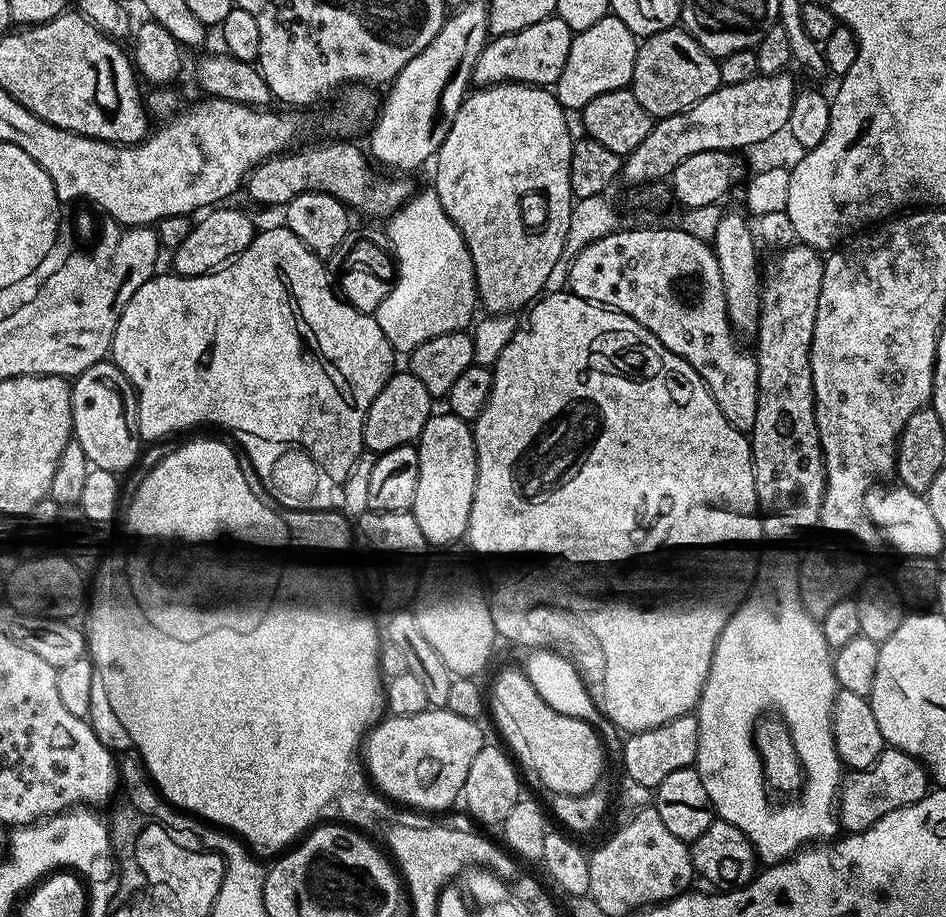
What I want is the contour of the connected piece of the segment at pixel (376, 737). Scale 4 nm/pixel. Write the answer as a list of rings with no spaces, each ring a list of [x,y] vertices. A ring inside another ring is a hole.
[[[446,706],[443,708],[429,707],[428,711],[422,714],[410,714],[409,716],[389,715],[387,718],[381,719],[380,723],[369,731],[366,737],[366,743],[362,748],[362,760],[366,765],[366,771],[373,785],[375,785],[389,801],[395,802],[395,800],[397,800],[400,804],[409,804],[410,807],[421,808],[424,812],[440,812],[443,808],[450,807],[455,800],[457,803],[457,801],[461,799],[464,783],[466,782],[466,774],[470,774],[470,762],[474,762],[474,757],[477,756],[478,750],[482,750],[486,746],[484,732],[479,728],[480,726],[477,721],[471,720],[470,718],[462,718],[462,714],[454,714]]]

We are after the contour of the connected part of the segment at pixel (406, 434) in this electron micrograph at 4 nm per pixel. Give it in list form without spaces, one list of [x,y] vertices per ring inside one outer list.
[[[397,371],[384,381],[382,390],[374,398],[370,410],[364,419],[364,447],[369,453],[379,454],[386,450],[394,450],[394,446],[402,446],[419,441],[422,426],[426,426],[428,417],[433,415],[434,398],[412,376],[411,371]]]

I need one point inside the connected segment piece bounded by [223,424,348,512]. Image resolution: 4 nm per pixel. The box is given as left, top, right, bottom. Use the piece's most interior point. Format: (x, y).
(289, 470)

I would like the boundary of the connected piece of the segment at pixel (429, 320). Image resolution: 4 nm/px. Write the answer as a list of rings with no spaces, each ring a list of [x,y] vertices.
[[[435,190],[419,192],[387,217],[396,279],[374,313],[390,346],[403,354],[410,354],[430,338],[465,331],[473,323],[476,308],[478,312],[474,266],[464,236],[442,210]]]

